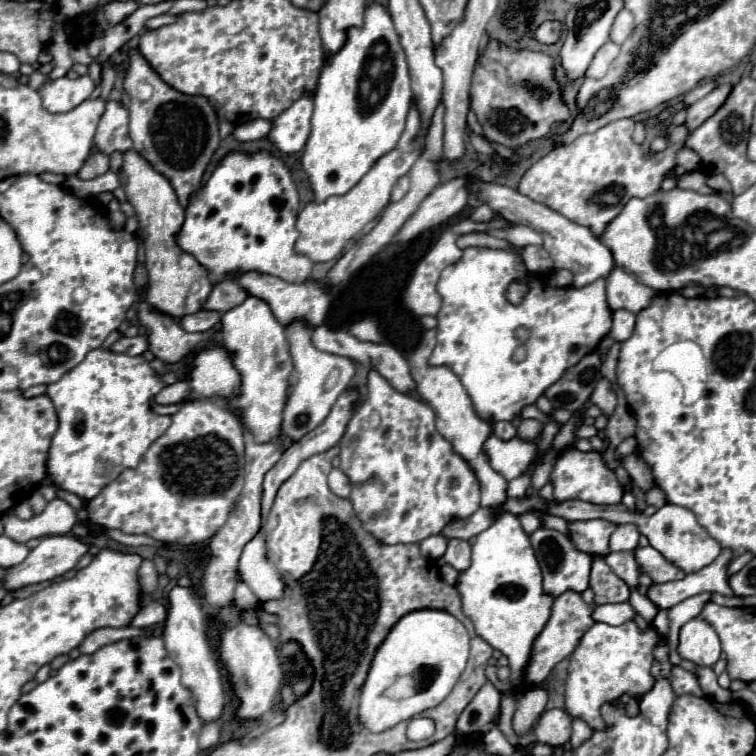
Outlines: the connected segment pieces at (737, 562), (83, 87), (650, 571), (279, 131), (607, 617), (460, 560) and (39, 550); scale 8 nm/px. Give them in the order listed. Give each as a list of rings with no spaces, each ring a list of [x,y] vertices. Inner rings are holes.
[[[744,553],[744,555],[740,555],[740,557],[734,557],[734,559],[730,561],[730,567],[728,567],[728,577],[734,575],[734,573],[738,573],[752,557],[754,557],[752,553]]]
[[[80,75],[76,79],[48,79],[38,87],[38,93],[42,95],[42,107],[46,107],[50,113],[66,113],[78,107],[78,103],[86,101],[92,91],[94,81],[88,75]]]
[[[636,547],[634,559],[636,559],[640,573],[650,575],[654,583],[668,583],[668,581],[682,579],[686,575],[680,567],[666,561],[664,555],[660,551],[656,551],[654,547]]]
[[[304,93],[286,111],[282,111],[282,115],[270,121],[272,129],[268,139],[282,155],[292,155],[304,149],[310,135],[312,107],[312,93]]]
[[[614,603],[614,605],[596,605],[592,611],[592,619],[616,627],[618,623],[634,619],[634,609],[630,603]]]
[[[450,539],[446,553],[438,559],[440,565],[450,563],[456,571],[466,571],[470,567],[470,545],[462,539]]]
[[[56,535],[56,537],[44,537],[40,541],[40,545],[36,549],[32,549],[28,553],[28,557],[20,563],[20,565],[14,565],[14,567],[8,567],[6,569],[6,575],[4,575],[4,583],[2,587],[6,591],[16,591],[20,587],[26,587],[26,585],[34,585],[34,583],[42,583],[42,581],[52,581],[54,577],[62,577],[66,575],[68,571],[72,571],[78,563],[78,559],[88,551],[88,545],[72,535]]]

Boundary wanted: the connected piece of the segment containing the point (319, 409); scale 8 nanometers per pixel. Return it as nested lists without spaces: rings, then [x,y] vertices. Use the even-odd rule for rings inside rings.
[[[302,321],[290,323],[286,327],[286,339],[290,343],[290,353],[292,353],[292,363],[294,363],[296,375],[298,375],[298,383],[294,385],[292,393],[288,395],[288,401],[286,401],[286,407],[284,407],[282,433],[288,439],[298,441],[306,433],[314,431],[326,419],[326,415],[330,413],[330,409],[336,403],[336,399],[340,397],[340,393],[344,393],[346,387],[350,385],[350,379],[354,377],[356,367],[346,357],[318,351],[310,341],[308,325],[302,323]]]

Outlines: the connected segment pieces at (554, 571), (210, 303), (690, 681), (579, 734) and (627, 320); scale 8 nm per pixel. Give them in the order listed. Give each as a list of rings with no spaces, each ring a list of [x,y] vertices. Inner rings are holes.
[[[540,527],[530,535],[530,543],[536,551],[536,559],[540,563],[542,569],[542,577],[544,577],[544,591],[550,597],[558,597],[566,591],[576,591],[576,593],[584,593],[588,589],[588,579],[590,579],[590,567],[592,567],[592,557],[578,551],[572,541],[568,539],[568,535],[558,533],[554,529],[546,529]]]
[[[218,281],[212,289],[212,293],[208,295],[204,309],[208,311],[228,311],[236,305],[240,305],[244,299],[248,297],[248,291],[244,291],[236,281]]]
[[[672,665],[670,683],[672,683],[672,687],[678,696],[683,694],[704,695],[700,685],[698,685],[696,675],[690,673],[690,671],[684,671],[682,667],[674,667]]]
[[[574,718],[572,722],[574,722],[574,726],[572,727],[573,732],[569,742],[572,748],[578,748],[592,736],[593,730],[582,719]]]
[[[614,311],[614,321],[612,321],[612,329],[610,329],[610,337],[614,341],[626,341],[632,331],[634,331],[634,323],[636,323],[636,315],[630,311]]]

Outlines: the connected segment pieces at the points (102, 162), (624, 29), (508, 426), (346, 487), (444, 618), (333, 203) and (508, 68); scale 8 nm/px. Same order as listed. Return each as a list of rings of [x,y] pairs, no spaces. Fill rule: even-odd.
[[[96,151],[96,153],[92,153],[88,157],[88,161],[84,163],[84,167],[78,171],[78,177],[80,179],[94,179],[98,175],[104,175],[108,169],[110,169],[108,167],[108,157],[104,153]]]
[[[622,9],[622,11],[618,13],[614,25],[612,25],[610,39],[612,39],[614,43],[622,43],[622,41],[626,41],[626,39],[630,37],[632,31],[634,31],[634,17],[632,17],[630,11]]]
[[[498,421],[492,427],[494,427],[494,435],[498,435],[498,439],[502,441],[510,441],[512,437],[516,437],[516,427],[508,421]]]
[[[332,469],[328,475],[328,487],[332,489],[334,495],[338,497],[348,497],[350,495],[350,481],[340,469]]]
[[[418,609],[412,611],[408,615],[404,615],[388,633],[388,637],[384,639],[384,643],[378,647],[368,679],[362,687],[362,695],[360,695],[360,713],[358,719],[360,723],[370,729],[372,733],[380,733],[386,731],[394,725],[398,725],[400,721],[408,721],[416,715],[420,715],[424,709],[436,707],[440,705],[452,691],[454,683],[458,681],[458,677],[462,675],[466,661],[468,661],[468,631],[466,627],[448,611],[438,611],[438,609]],[[400,679],[410,679],[412,683],[416,683],[416,687],[412,691],[400,691]]]
[[[416,107],[410,109],[408,113],[408,121],[406,121],[406,129],[398,141],[398,145],[394,147],[394,151],[386,153],[382,159],[378,159],[378,163],[362,177],[362,181],[348,191],[346,195],[340,197],[330,197],[322,203],[308,203],[296,219],[296,229],[300,233],[300,237],[296,239],[296,253],[310,257],[314,263],[318,261],[330,261],[334,259],[342,247],[354,239],[362,227],[372,221],[388,203],[390,203],[390,191],[394,187],[394,183],[404,177],[410,167],[416,163],[420,149],[422,149],[422,137],[418,135],[420,131],[420,113]]]
[[[490,39],[478,57],[472,85],[470,109],[482,125],[484,139],[506,149],[522,147],[550,135],[554,123],[564,123],[570,109],[562,101],[562,91],[554,77],[554,59],[540,51],[512,49],[498,39]]]

